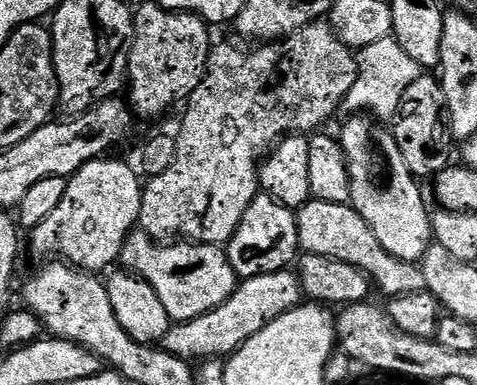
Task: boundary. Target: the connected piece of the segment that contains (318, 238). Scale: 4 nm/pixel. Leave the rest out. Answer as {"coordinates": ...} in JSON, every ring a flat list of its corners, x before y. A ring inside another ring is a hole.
{"coordinates":[[313,199,304,203,296,212,298,219,298,244,307,254,332,256,332,260,344,260,352,268,360,268,372,283,373,289,386,294,387,299,399,298,426,289,424,272,417,262,400,260,376,240,376,232,349,204,328,204,328,200]]}

